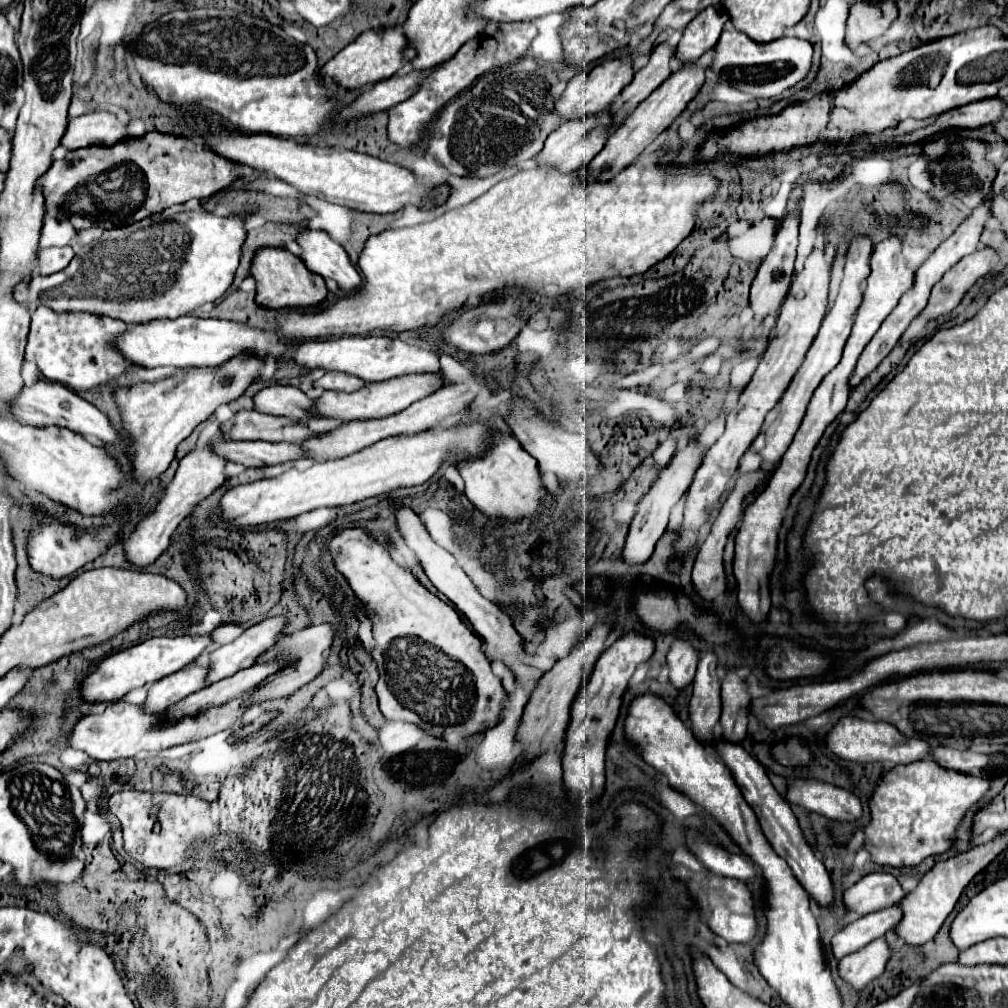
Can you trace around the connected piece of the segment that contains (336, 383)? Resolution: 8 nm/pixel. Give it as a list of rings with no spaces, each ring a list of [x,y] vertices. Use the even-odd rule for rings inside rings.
[[[326,372],[320,380],[314,382],[316,388],[324,388],[324,390],[342,390],[342,392],[354,392],[360,390],[362,386],[366,386],[366,382],[358,376],[346,374],[346,372]]]

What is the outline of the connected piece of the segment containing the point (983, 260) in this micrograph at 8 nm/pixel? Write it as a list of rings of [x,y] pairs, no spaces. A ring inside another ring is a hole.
[[[982,246],[976,252],[958,260],[956,266],[952,266],[952,270],[948,270],[944,278],[932,288],[930,300],[920,316],[924,320],[934,320],[952,312],[960,304],[966,290],[972,288],[978,278],[986,276],[994,268],[994,262],[996,250],[990,246]]]

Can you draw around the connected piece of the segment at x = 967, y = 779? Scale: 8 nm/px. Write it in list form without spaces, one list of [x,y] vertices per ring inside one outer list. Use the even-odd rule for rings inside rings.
[[[948,746],[930,748],[930,756],[938,764],[932,760],[916,760],[904,766],[894,766],[878,778],[878,786],[868,800],[870,822],[862,826],[862,848],[870,852],[870,862],[902,868],[916,866],[932,854],[944,854],[952,846],[954,832],[966,810],[988,792],[988,780],[960,772],[984,768],[990,762],[990,756],[960,752]],[[940,766],[952,770],[944,770]]]

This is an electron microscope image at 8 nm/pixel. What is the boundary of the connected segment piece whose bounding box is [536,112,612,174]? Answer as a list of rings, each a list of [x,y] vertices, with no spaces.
[[[602,112],[598,116],[588,116],[584,120],[570,120],[564,122],[560,128],[556,128],[544,142],[542,152],[538,154],[536,162],[538,166],[552,166],[554,170],[560,170],[562,174],[574,172],[582,166],[588,166],[592,158],[604,148],[604,142],[608,138],[608,126],[612,124],[612,118],[608,112]]]

